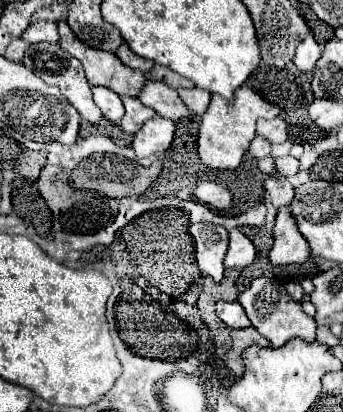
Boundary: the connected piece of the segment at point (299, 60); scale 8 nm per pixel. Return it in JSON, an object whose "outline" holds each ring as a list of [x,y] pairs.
{"outline":[[[307,35],[305,41],[301,41],[297,45],[293,61],[295,61],[299,71],[313,71],[319,57],[321,57],[321,45],[313,39],[313,35]]]}

